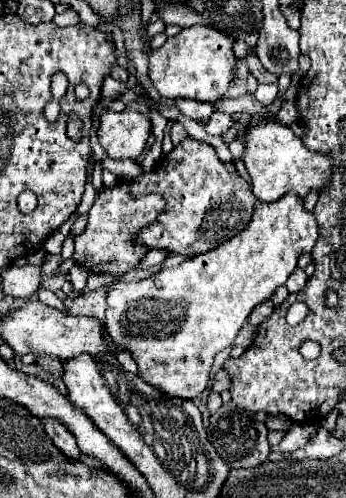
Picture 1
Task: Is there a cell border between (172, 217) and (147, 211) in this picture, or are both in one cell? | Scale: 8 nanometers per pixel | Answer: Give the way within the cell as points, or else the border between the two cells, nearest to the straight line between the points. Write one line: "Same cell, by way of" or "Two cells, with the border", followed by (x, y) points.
Two cells, with the border (131, 189), (135, 196), (150, 193), (160, 194), (164, 196), (166, 202), (164, 212), (154, 222), (151, 222), (149, 226), (143, 228), (136, 237)

